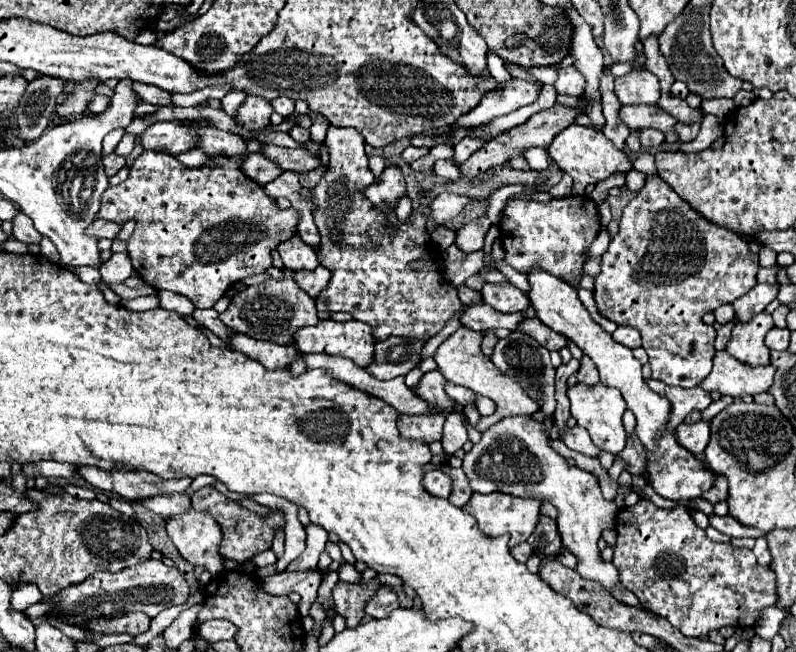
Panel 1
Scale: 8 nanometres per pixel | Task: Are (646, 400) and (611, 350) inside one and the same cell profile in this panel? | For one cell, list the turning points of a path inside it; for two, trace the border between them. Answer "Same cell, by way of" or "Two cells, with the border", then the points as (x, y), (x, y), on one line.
Same cell, by way of (628, 371)

